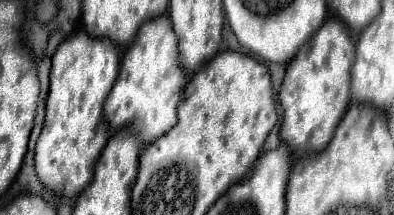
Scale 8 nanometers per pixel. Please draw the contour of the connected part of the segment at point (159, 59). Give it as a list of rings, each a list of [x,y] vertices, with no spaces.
[[[168,17],[146,21],[140,27],[136,41],[130,45],[122,59],[120,75],[104,101],[104,117],[112,129],[138,125],[138,137],[144,145],[150,145],[156,137],[162,137],[178,121],[176,107],[182,99],[186,85],[184,71],[178,65],[178,41]]]

